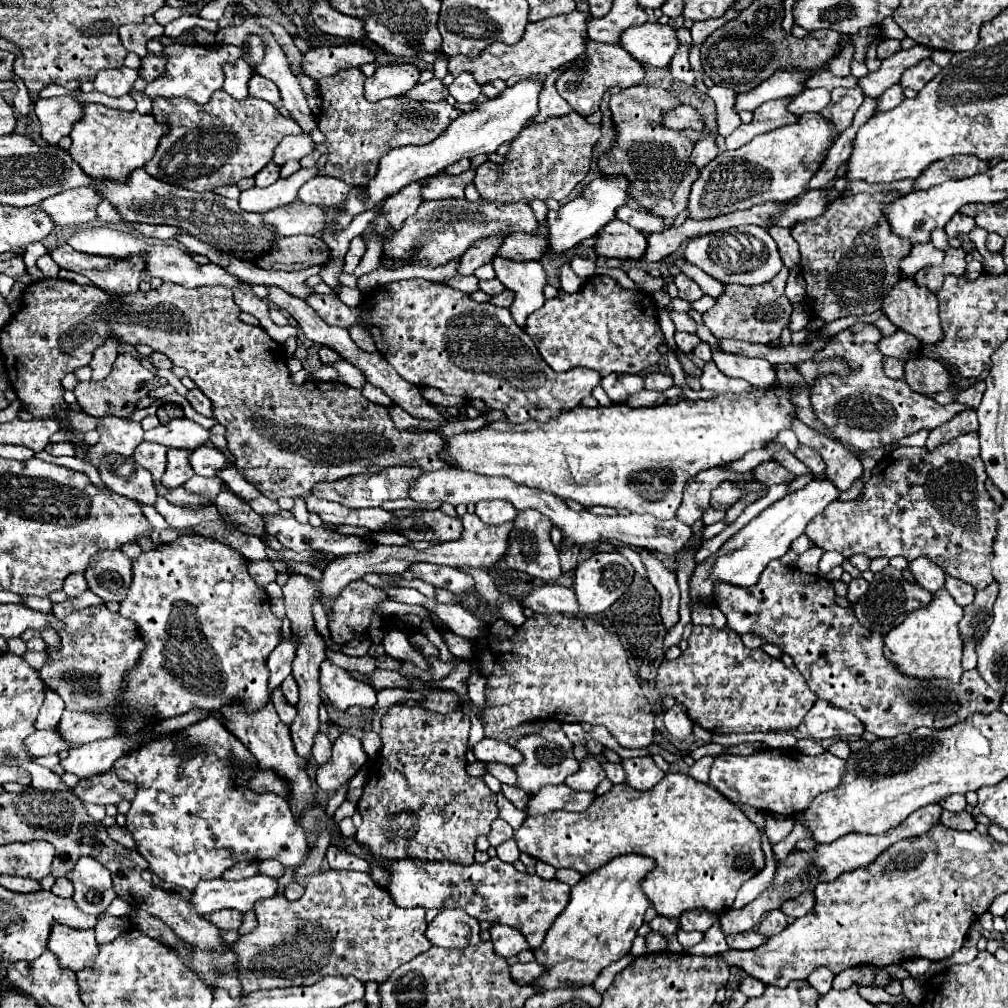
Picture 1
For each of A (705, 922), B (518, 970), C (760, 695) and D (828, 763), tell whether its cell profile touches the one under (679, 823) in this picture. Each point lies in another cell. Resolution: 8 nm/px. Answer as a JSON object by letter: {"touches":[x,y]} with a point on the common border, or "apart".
{"A":{"touches":[698,908]},"B":"apart","C":"apart","D":{"touches":[723,795]}}

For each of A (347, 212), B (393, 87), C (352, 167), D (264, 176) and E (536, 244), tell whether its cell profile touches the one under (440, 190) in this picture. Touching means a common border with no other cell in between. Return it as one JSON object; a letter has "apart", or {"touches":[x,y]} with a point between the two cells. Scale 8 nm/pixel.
{"A":{"touches":[430,174]},"B":"apart","C":"apart","D":"apart","E":"apart"}

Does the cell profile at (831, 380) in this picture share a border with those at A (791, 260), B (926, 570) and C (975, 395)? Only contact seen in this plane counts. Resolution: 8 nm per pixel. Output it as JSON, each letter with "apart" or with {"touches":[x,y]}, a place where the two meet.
{"A":"apart","B":"apart","C":{"touches":[963,403]}}

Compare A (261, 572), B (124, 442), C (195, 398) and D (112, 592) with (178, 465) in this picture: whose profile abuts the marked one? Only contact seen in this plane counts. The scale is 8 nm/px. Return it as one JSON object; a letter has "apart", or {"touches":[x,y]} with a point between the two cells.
{"A":"apart","B":"apart","C":"apart","D":"apart"}

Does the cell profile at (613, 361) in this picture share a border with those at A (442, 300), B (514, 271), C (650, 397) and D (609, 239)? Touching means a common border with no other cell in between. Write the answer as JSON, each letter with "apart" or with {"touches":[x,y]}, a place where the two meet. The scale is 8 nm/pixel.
{"A":{"touches":[551,367]},"B":{"touches":[533,311]},"C":"apart","D":"apart"}

